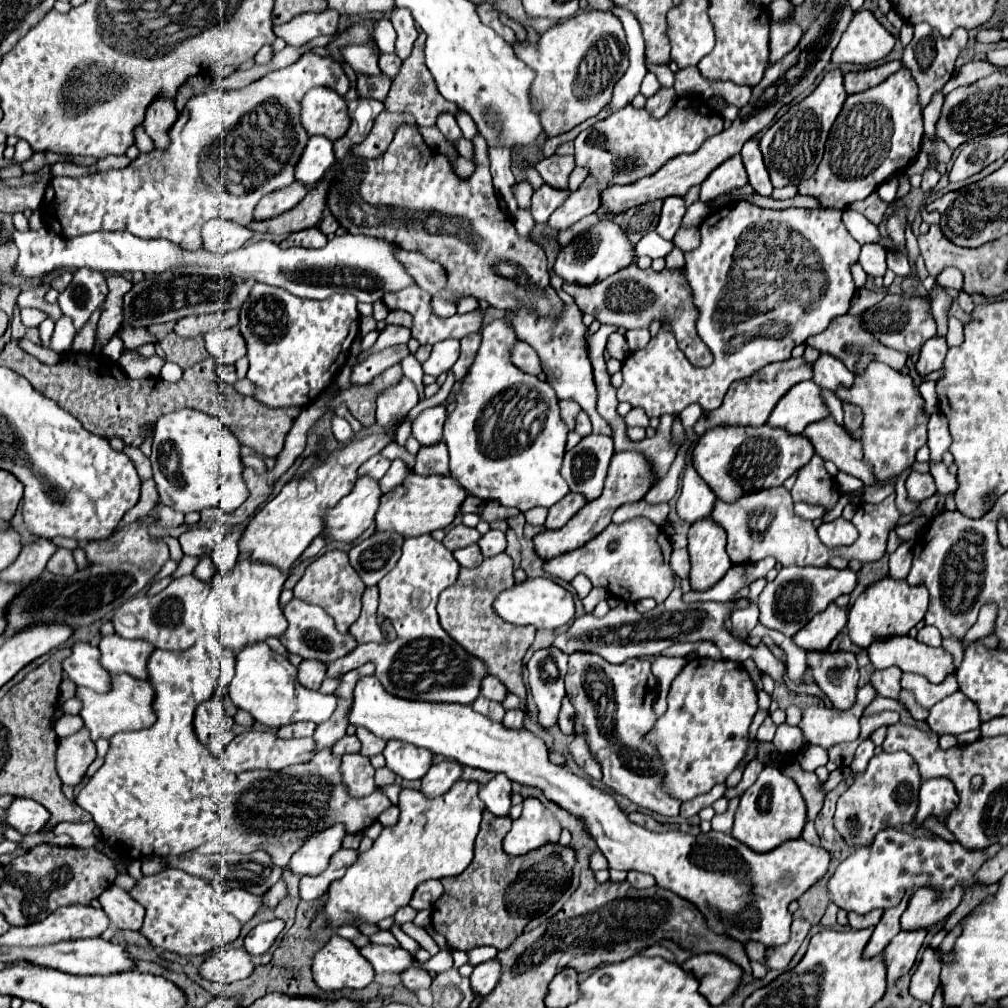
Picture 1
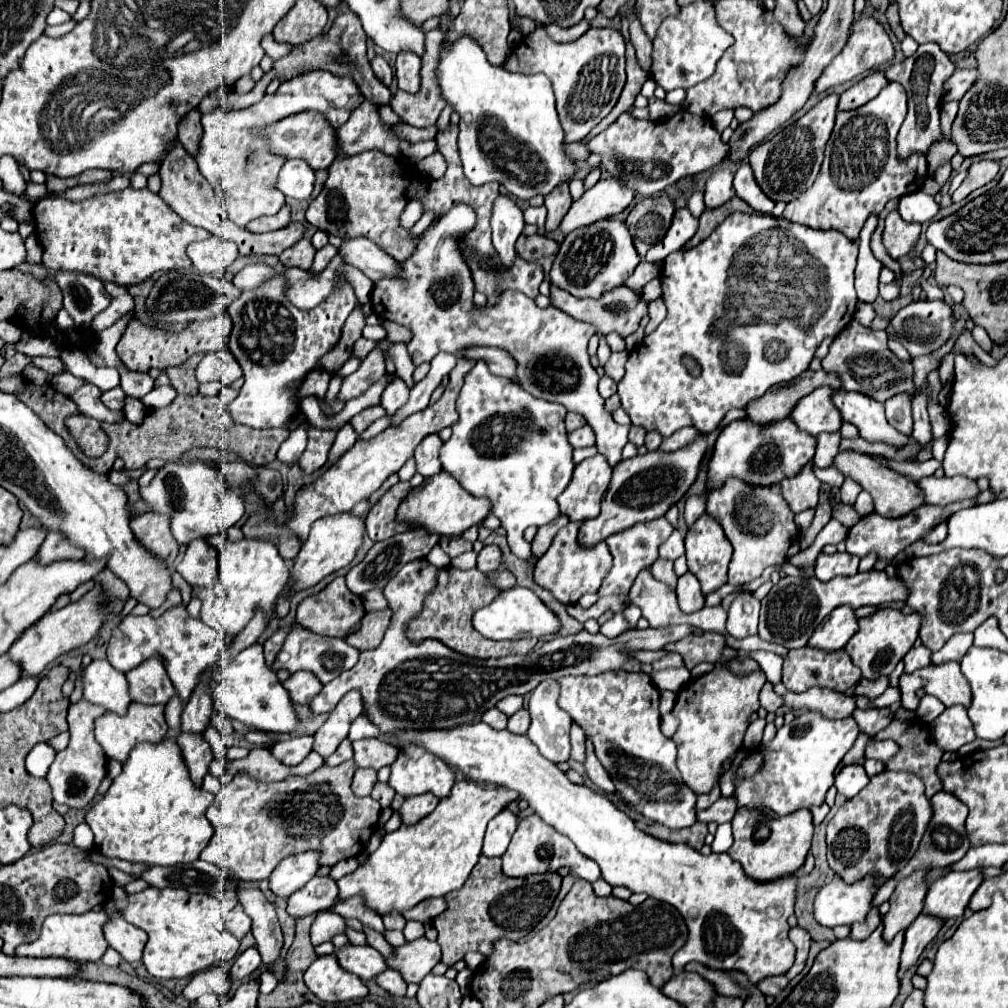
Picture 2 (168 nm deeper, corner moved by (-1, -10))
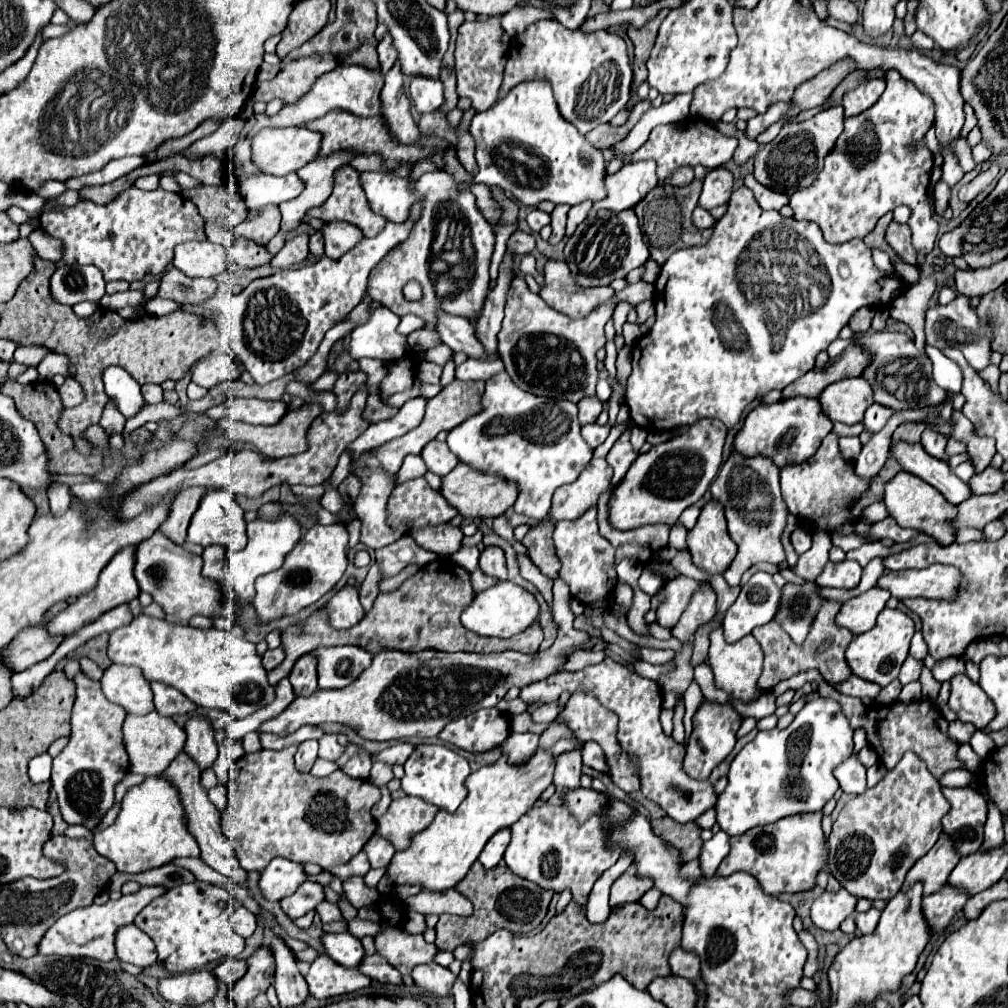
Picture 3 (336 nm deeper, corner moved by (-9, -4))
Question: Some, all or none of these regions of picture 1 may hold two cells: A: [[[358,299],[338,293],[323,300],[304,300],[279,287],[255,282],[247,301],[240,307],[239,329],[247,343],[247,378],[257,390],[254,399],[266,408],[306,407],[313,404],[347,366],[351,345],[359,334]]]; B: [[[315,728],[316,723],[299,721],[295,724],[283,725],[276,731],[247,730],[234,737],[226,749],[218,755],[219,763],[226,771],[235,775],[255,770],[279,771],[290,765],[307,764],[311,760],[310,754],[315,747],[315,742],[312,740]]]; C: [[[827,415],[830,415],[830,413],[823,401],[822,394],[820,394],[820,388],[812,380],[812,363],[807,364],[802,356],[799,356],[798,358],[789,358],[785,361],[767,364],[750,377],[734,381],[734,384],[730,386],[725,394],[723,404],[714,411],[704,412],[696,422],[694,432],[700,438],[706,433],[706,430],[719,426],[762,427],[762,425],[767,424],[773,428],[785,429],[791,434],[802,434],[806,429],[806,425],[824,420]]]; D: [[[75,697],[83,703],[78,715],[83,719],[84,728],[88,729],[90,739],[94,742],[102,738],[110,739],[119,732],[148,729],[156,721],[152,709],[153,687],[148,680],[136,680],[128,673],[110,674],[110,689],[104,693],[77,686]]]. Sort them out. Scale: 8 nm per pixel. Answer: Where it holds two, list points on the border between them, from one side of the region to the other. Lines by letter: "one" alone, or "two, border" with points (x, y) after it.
A: one
B: two, border (275, 731), (277, 736), (284, 739), (311, 737)
C: two, border (811, 380), (806, 379), (796, 383), (774, 405), (766, 423)
D: one

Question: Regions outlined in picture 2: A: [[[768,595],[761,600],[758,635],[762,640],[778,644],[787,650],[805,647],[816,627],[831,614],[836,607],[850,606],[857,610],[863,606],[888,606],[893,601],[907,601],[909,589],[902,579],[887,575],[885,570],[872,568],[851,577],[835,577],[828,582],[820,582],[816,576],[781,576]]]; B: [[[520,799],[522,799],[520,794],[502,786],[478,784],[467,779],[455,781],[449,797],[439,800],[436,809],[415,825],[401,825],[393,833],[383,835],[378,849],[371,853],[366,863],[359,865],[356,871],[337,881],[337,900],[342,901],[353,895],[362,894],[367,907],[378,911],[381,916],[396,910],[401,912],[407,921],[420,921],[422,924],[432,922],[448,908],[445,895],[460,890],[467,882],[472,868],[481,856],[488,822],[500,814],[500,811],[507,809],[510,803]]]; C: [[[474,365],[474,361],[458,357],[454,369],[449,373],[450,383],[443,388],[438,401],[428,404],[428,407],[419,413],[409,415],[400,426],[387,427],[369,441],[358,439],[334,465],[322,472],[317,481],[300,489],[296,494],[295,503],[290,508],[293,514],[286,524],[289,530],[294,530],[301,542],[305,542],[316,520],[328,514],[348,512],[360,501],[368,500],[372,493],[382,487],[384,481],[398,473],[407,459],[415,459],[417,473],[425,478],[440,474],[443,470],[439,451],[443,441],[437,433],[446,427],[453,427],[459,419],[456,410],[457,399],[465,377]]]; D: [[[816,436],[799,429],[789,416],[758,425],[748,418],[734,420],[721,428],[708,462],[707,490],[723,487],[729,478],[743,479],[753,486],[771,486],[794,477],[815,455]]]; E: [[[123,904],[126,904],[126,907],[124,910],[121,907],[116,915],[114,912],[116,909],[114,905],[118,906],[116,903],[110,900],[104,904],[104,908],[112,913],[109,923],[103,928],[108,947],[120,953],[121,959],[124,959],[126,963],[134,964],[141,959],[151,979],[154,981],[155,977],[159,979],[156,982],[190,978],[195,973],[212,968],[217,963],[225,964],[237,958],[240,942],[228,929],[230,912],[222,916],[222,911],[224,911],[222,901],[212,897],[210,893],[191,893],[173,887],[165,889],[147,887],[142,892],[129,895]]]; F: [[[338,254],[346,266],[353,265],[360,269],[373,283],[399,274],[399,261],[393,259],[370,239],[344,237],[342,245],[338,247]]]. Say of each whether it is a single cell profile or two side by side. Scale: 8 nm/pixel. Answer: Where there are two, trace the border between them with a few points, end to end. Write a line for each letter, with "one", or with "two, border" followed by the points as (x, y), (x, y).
A: one
B: two, border (444, 897), (425, 898), (402, 913)
C: two, border (436, 434), (428, 434), (415, 447), (412, 454), (413, 457)
D: one
E: two, border (119, 911), (126, 920), (141, 928), (146, 934), (146, 942), (141, 959)
F: one

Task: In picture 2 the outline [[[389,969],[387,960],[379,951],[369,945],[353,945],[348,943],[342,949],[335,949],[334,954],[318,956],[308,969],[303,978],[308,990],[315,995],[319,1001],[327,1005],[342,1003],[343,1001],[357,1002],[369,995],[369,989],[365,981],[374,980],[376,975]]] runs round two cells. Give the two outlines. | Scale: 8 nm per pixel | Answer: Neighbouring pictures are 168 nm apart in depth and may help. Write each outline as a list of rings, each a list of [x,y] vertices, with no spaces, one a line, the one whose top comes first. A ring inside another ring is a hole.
[[[348,943],[342,949],[335,949],[334,955],[340,967],[360,977],[364,982],[374,980],[376,975],[389,969],[385,957],[369,945],[358,946]]]
[[[334,954],[318,956],[306,969],[303,978],[308,990],[327,1005],[357,1002],[369,995],[365,982],[340,967]]]

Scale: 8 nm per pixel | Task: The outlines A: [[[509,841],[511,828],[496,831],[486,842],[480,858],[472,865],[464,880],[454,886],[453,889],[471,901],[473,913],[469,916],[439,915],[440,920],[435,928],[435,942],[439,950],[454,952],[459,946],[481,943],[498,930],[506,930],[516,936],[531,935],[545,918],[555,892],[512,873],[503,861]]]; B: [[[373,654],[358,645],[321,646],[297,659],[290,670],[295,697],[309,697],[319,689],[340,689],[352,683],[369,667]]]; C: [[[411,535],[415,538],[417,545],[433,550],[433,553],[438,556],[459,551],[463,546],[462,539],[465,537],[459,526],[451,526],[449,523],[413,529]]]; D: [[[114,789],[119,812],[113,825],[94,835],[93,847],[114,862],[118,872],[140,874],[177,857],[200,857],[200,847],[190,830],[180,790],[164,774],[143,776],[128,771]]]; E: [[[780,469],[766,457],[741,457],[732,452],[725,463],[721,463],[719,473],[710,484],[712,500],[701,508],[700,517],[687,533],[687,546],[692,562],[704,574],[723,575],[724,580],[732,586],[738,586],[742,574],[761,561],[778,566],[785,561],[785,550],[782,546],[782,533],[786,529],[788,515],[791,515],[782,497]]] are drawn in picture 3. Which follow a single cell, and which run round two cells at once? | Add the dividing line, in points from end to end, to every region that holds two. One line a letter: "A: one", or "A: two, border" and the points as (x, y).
A: two, border (477, 859), (487, 868), (494, 866), (502, 860)
B: two, border (311, 652), (316, 659), (317, 685), (319, 688)
C: one
D: two, border (146, 778), (138, 784), (131, 786), (124, 793), (120, 804)
E: two, border (712, 500), (715, 499), (723, 507), (726, 528), (736, 546), (735, 556), (723, 574)

